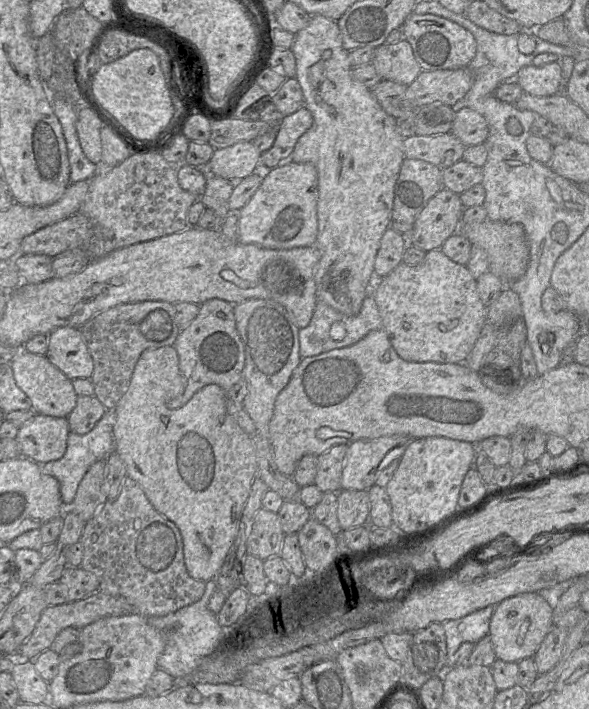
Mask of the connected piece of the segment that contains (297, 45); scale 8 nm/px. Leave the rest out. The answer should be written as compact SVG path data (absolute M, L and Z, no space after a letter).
M311 15L308 26L295 34L295 40L291 50L296 60L296 79L298 80L303 96L304 107L313 116L312 127L305 132L297 141L290 161L295 163L311 163L316 167L318 173L318 199L317 199L317 218L318 233L315 246L320 252L320 260L315 271L315 283L317 291L317 301L323 301L338 312L346 316L356 316L362 307L364 298L372 291L372 283L375 281L374 262L380 247L381 238L388 227L392 215L395 184L400 173L401 165L405 159L403 141L404 138L398 132L396 119L388 115L377 102L372 91L363 84L355 81L351 77L352 66L349 62L349 51L343 47L342 36L338 28L337 21L333 21L321 15Z

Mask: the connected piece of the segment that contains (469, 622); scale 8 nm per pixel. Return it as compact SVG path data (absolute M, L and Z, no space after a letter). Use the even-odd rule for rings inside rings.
M496 605L470 613L462 618L442 623L446 636L447 655L453 655L464 642L476 644L488 635L490 620Z

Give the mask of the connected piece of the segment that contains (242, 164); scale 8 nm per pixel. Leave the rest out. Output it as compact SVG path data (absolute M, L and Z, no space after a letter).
M239 142L214 150L207 170L218 177L237 182L257 171L260 155L252 142Z

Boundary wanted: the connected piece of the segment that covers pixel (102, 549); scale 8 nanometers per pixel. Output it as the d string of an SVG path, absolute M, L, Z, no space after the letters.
M126 477L120 493L102 508L84 526L80 542L83 546L81 567L99 580L99 591L123 598L134 612L144 617L162 617L199 601L205 592L205 583L193 579L184 562L183 539L178 527L159 513L142 488Z

